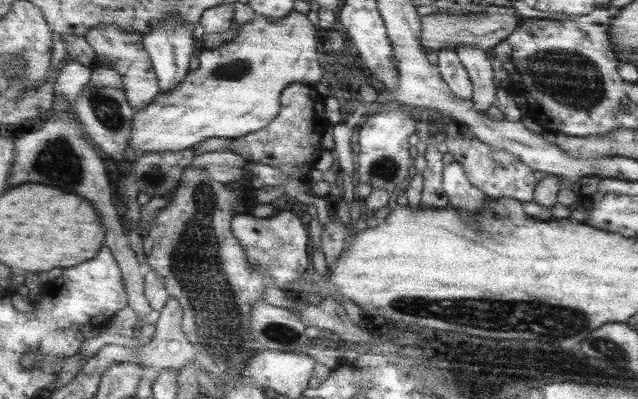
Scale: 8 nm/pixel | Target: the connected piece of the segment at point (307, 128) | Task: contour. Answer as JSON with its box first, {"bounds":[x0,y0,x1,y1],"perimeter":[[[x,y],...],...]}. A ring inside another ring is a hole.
{"bounds":[222,82,333,228],"perimeter":[[[298,82],[289,84],[289,85],[285,88],[285,90],[281,92],[281,96],[280,96],[280,111],[278,112],[278,115],[273,119],[274,122],[271,121],[269,124],[267,124],[266,127],[262,127],[261,130],[251,132],[251,133],[249,133],[248,135],[244,135],[244,136],[238,137],[237,139],[230,139],[229,146],[228,146],[228,147],[222,148],[222,150],[229,150],[230,152],[233,152],[234,154],[238,154],[238,156],[240,156],[240,158],[243,158],[246,162],[258,163],[258,164],[263,164],[263,165],[266,165],[266,166],[271,166],[272,168],[277,168],[280,172],[282,172],[282,174],[285,174],[285,176],[287,176],[287,179],[286,179],[282,184],[279,184],[279,185],[276,186],[276,187],[264,187],[264,188],[260,188],[260,190],[256,189],[256,190],[254,191],[254,202],[255,202],[255,205],[258,205],[258,204],[259,204],[259,205],[262,205],[262,204],[263,204],[263,205],[264,205],[264,204],[269,205],[269,203],[270,203],[271,201],[273,201],[273,200],[276,199],[276,198],[280,198],[281,196],[282,196],[282,197],[286,197],[287,199],[295,199],[296,202],[299,202],[300,204],[305,204],[305,205],[307,205],[307,206],[308,206],[308,205],[314,206],[314,208],[316,209],[316,216],[318,217],[318,224],[319,224],[322,228],[324,228],[324,225],[326,225],[326,223],[328,223],[328,220],[329,220],[329,218],[330,218],[330,210],[328,210],[328,206],[330,205],[330,203],[331,203],[333,200],[332,200],[332,198],[325,198],[325,197],[322,198],[322,197],[311,196],[311,195],[306,191],[306,184],[309,183],[309,179],[310,179],[310,177],[309,177],[309,175],[308,175],[309,170],[312,169],[312,168],[314,168],[314,163],[315,163],[316,159],[318,158],[318,156],[321,154],[321,151],[322,151],[322,148],[319,146],[319,144],[320,144],[320,137],[323,135],[323,132],[330,126],[330,124],[328,123],[328,121],[326,121],[326,118],[324,117],[324,112],[323,112],[323,101],[324,101],[324,100],[325,100],[324,96],[322,96],[315,88],[314,88],[314,90],[312,90],[312,88],[310,88],[310,86],[308,86],[308,85],[302,86],[302,83],[298,83]],[[298,164],[304,164],[304,166],[306,166],[306,168],[308,168],[308,173],[305,173],[305,174],[299,173],[299,172],[297,171],[297,169],[296,169],[296,166],[298,166]]]}

